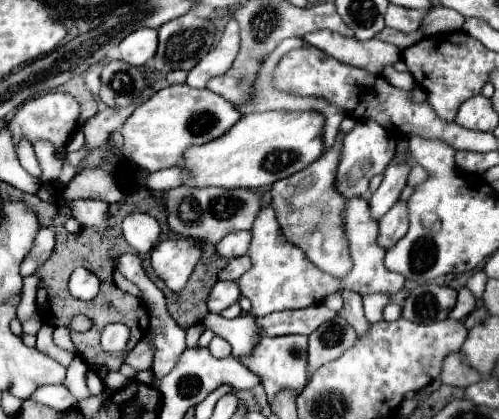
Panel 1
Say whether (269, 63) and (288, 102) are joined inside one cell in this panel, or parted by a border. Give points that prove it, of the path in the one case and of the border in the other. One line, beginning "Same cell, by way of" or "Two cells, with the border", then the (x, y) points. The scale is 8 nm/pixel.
Same cell, by way of (263, 83), (284, 102)

